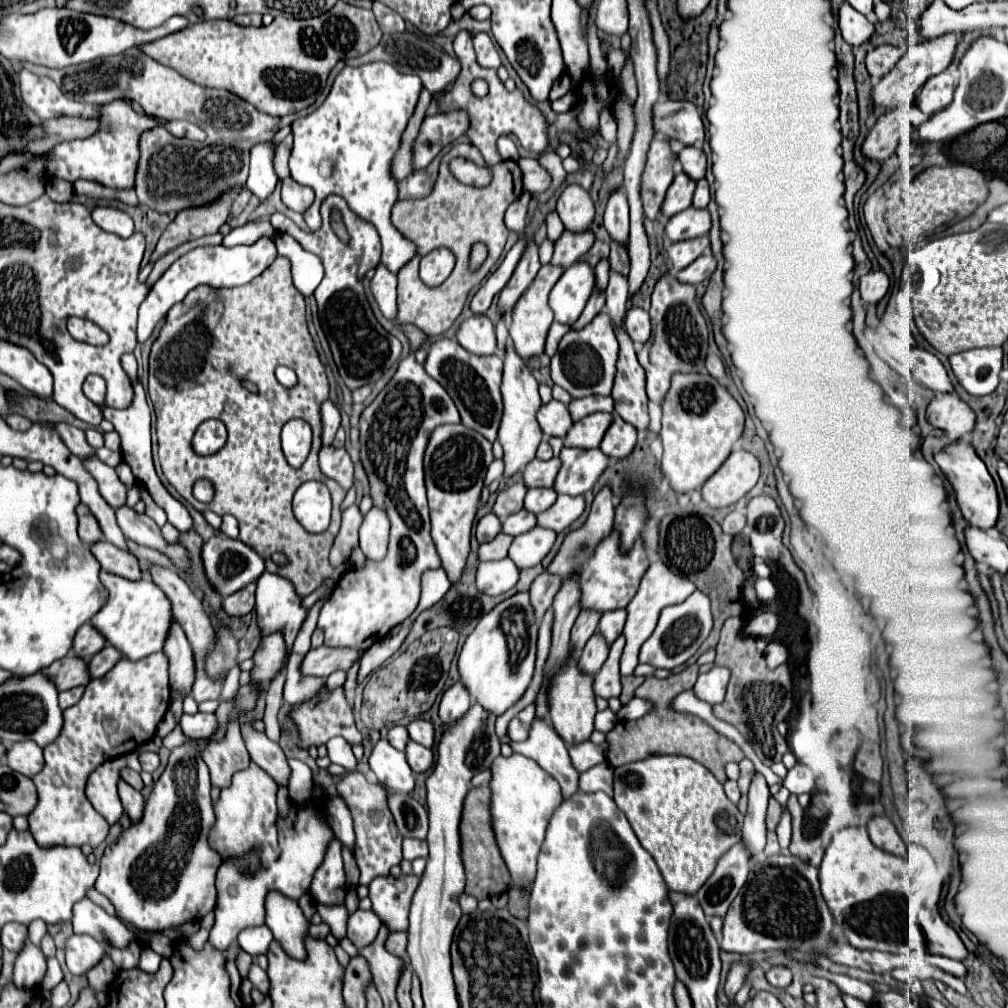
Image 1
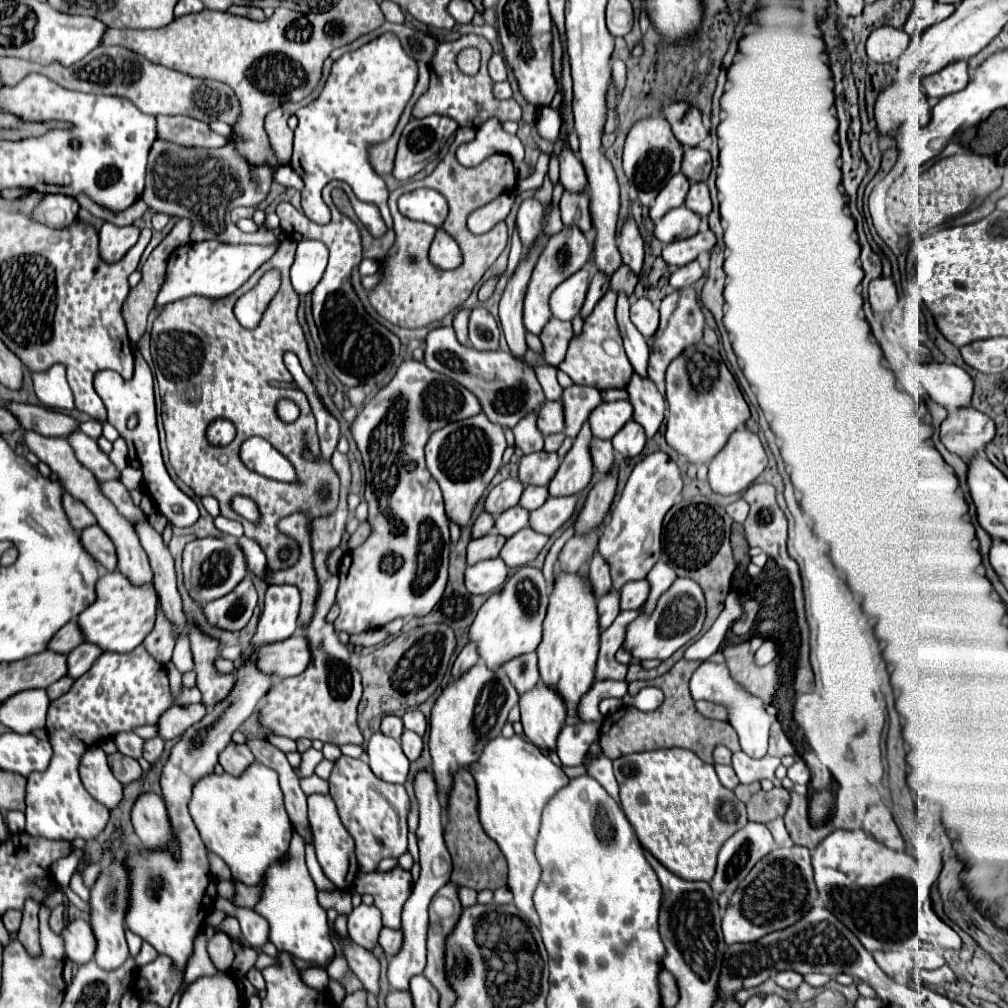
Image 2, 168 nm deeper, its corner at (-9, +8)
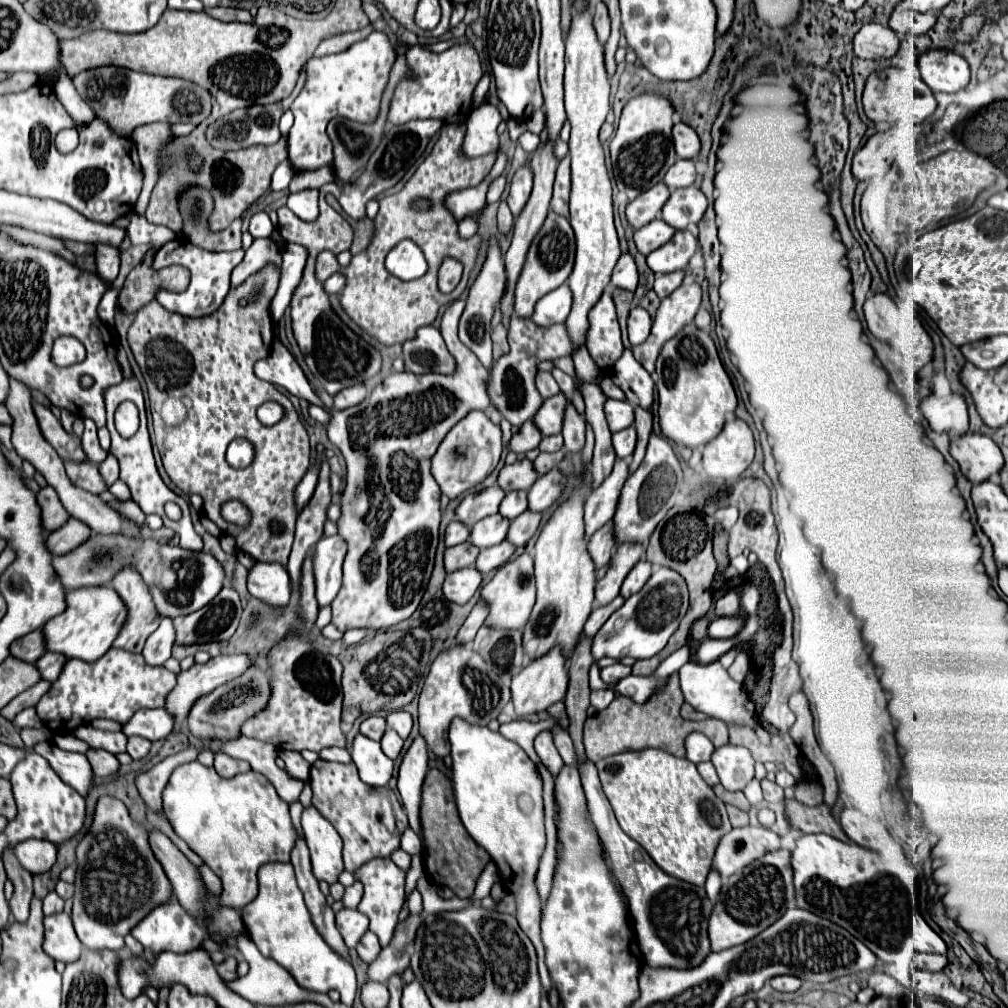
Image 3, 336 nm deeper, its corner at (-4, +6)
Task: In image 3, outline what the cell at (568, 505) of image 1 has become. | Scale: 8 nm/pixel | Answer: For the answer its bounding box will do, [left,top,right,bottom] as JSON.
[508,510,542,546]

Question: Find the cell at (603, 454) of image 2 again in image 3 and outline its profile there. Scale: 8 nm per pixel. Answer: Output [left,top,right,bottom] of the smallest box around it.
[562,406,586,454]

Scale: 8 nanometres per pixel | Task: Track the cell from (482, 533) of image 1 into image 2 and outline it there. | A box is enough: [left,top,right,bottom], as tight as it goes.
[471,512,495,538]

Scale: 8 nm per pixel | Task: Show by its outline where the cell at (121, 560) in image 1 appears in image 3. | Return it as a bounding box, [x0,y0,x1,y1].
[46,518,90,556]

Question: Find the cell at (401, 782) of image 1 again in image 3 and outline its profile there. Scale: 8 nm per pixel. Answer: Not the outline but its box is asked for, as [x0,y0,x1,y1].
[352,734,394,786]

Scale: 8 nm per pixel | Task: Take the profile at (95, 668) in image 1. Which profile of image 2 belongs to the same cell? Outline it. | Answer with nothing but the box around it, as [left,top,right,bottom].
[67,642,101,678]

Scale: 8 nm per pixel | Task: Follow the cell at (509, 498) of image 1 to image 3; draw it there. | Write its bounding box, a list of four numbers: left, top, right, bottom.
[456,486,506,528]

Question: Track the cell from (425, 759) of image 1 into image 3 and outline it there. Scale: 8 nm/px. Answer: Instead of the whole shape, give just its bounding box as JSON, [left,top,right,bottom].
[380,730,404,760]

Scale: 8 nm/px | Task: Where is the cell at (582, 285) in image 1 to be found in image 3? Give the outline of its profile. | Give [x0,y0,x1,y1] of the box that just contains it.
[532,284,572,326]

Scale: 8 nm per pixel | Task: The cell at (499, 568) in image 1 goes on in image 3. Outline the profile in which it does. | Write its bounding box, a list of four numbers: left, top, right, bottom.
[444,566,482,604]

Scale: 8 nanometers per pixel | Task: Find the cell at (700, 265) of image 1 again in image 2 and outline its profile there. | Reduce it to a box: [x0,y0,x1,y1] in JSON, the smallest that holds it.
[669,260,703,290]

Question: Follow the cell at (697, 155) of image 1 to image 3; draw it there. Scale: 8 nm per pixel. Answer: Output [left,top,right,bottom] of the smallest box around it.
[664,158,696,190]

